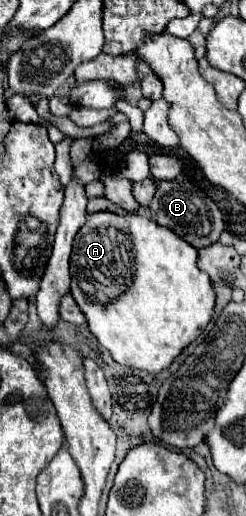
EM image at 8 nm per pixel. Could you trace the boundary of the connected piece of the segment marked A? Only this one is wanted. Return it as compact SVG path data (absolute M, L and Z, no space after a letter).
M95 212L87 216L85 226L77 232L75 242L73 242L73 254L71 254L71 294L77 302L77 306L81 308L81 312L87 318L89 324L89 332L99 340L101 346L105 346L109 350L109 354L113 356L115 362L119 362L121 366L129 366L129 368L139 368L145 372L161 372L165 368L169 368L173 364L173 360L191 344L197 340L197 336L205 330L205 326L211 322L213 316L213 308L215 308L215 290L211 286L211 280L207 274L203 274L197 268L197 250L183 242L183 238L179 238L177 234L173 234L171 230L167 230L165 226L159 226L155 220L145 218L141 214L127 214L127 216L119 216L119 214L111 214L111 212Z

